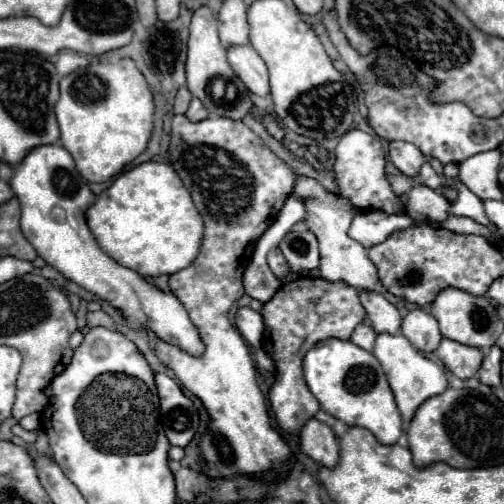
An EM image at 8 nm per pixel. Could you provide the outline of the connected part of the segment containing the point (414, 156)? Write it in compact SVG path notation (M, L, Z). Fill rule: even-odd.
M390 141L388 143L388 155L390 155L390 161L404 175L410 175L410 177L416 175L418 169L422 167L422 163L424 163L422 151L408 141Z

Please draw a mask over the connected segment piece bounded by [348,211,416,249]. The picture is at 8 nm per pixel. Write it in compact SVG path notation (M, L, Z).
M358 211L350 229L348 229L348 235L368 249L372 245L382 243L394 231L406 229L414 223L416 221L404 213L388 215L384 211Z

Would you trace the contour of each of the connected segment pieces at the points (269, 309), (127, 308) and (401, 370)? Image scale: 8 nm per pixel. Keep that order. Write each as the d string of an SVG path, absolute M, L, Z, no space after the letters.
M300 277L296 281L284 283L274 293L274 297L264 303L264 309L260 313L266 325L266 335L272 339L268 341L268 353L276 365L276 379L270 387L268 399L276 413L278 425L286 431L298 433L300 427L320 409L316 397L310 393L304 381L304 355L318 341L330 337L350 339L354 327L364 321L366 311L358 299L356 287L348 287L348 283L332 283L322 277Z
M56 143L32 149L14 169L10 187L22 207L22 233L48 265L118 309L128 327L152 331L160 341L172 343L194 357L204 353L204 343L176 295L158 289L146 277L116 263L98 247L86 223L86 209L96 201L96 197L86 179L76 171L72 155L62 145Z
M380 333L376 337L376 345L374 345L374 355L376 359L380 361L386 377L388 377L388 383L390 383L390 389L396 397L396 405L404 417L404 421L410 421L416 407L420 407L420 403L424 403L424 399L432 397L432 395L438 395L442 391L446 391L448 387L448 379L446 379L446 373L440 365L436 365L434 361L426 359L418 349L412 347L412 343L396 333L396 335L388 335L388 333Z

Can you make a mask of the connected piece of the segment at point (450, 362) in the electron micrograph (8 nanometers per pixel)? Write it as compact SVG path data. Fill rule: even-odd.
M442 339L442 343L434 353L462 381L474 377L484 359L484 353L480 349L456 343L452 339Z

